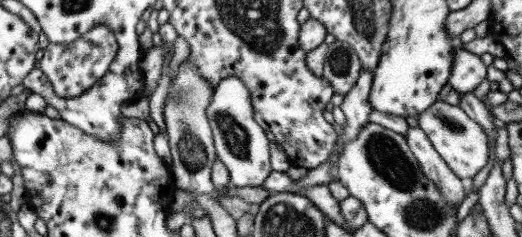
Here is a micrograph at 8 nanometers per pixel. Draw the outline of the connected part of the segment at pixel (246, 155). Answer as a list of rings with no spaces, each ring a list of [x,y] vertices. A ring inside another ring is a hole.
[[[224,78],[213,88],[211,101],[205,113],[211,128],[216,160],[225,166],[229,177],[226,186],[240,188],[263,184],[271,172],[268,158],[268,140],[264,130],[254,120],[251,113],[249,90],[240,79]]]

